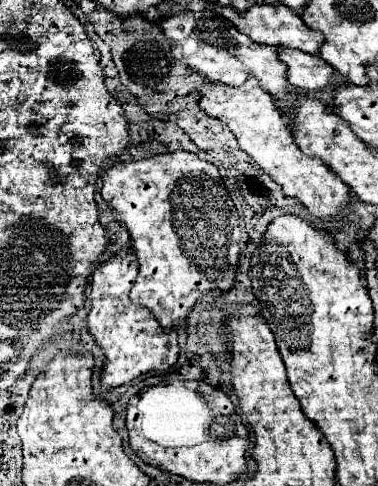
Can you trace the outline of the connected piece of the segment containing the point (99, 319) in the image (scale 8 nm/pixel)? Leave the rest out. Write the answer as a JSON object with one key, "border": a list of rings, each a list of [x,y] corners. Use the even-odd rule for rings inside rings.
{"border":[[[123,250],[119,256],[107,260],[101,268],[93,272],[91,278],[91,312],[87,314],[87,330],[95,344],[105,354],[101,370],[101,390],[113,390],[117,386],[129,384],[133,378],[145,372],[163,372],[177,362],[179,346],[177,332],[163,332],[155,316],[129,300],[129,290],[133,288],[137,276],[137,260],[131,250]]]}

